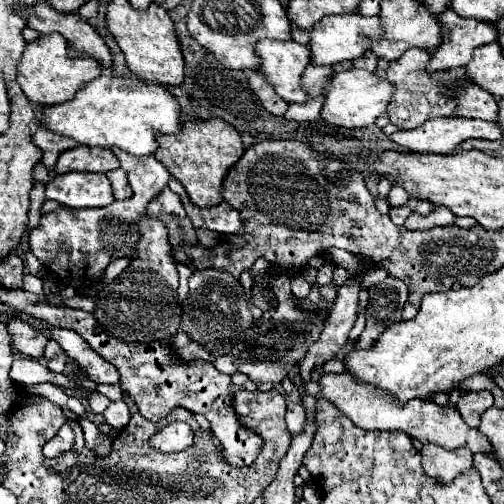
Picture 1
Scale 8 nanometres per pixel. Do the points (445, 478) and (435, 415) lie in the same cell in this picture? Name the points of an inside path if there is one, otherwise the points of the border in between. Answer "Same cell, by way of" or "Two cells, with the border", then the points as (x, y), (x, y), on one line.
Two cells, with the border (424, 444), (433, 443), (449, 450), (467, 447), (473, 454)

